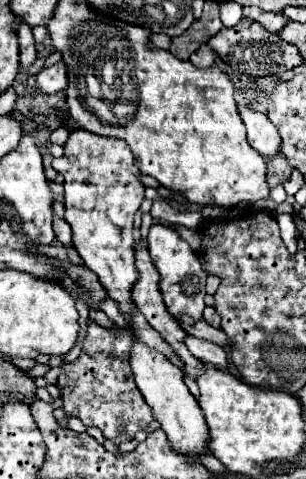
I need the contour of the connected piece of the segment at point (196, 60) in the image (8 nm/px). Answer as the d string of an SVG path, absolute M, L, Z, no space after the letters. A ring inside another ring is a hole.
M205 44L205 46L201 46L197 52L193 52L189 60L191 60L193 66L197 66L197 68L209 68L209 66L213 66L213 62L215 62L215 54L213 54L213 50L209 50L209 46Z

